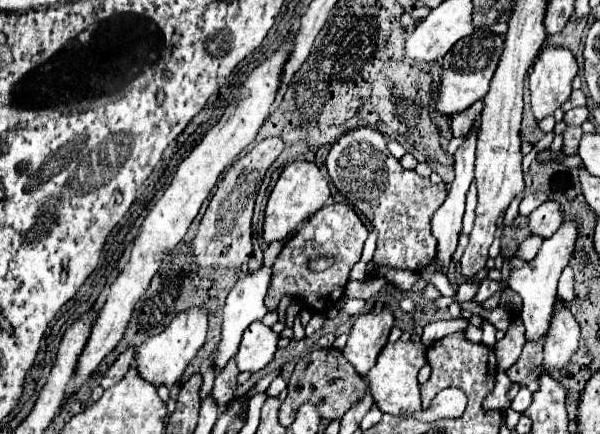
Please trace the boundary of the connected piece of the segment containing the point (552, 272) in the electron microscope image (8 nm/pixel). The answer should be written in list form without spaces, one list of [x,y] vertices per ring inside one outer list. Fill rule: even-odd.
[[[564,221],[560,225],[560,229],[542,243],[538,255],[532,261],[528,261],[526,267],[514,269],[510,273],[508,287],[514,289],[514,293],[518,293],[522,297],[522,313],[520,315],[522,315],[524,329],[526,329],[526,333],[524,333],[526,341],[538,343],[548,333],[548,325],[550,325],[550,317],[552,317],[552,307],[556,303],[558,277],[560,277],[562,269],[572,259],[576,239],[578,239],[578,225],[574,225],[574,221]]]

